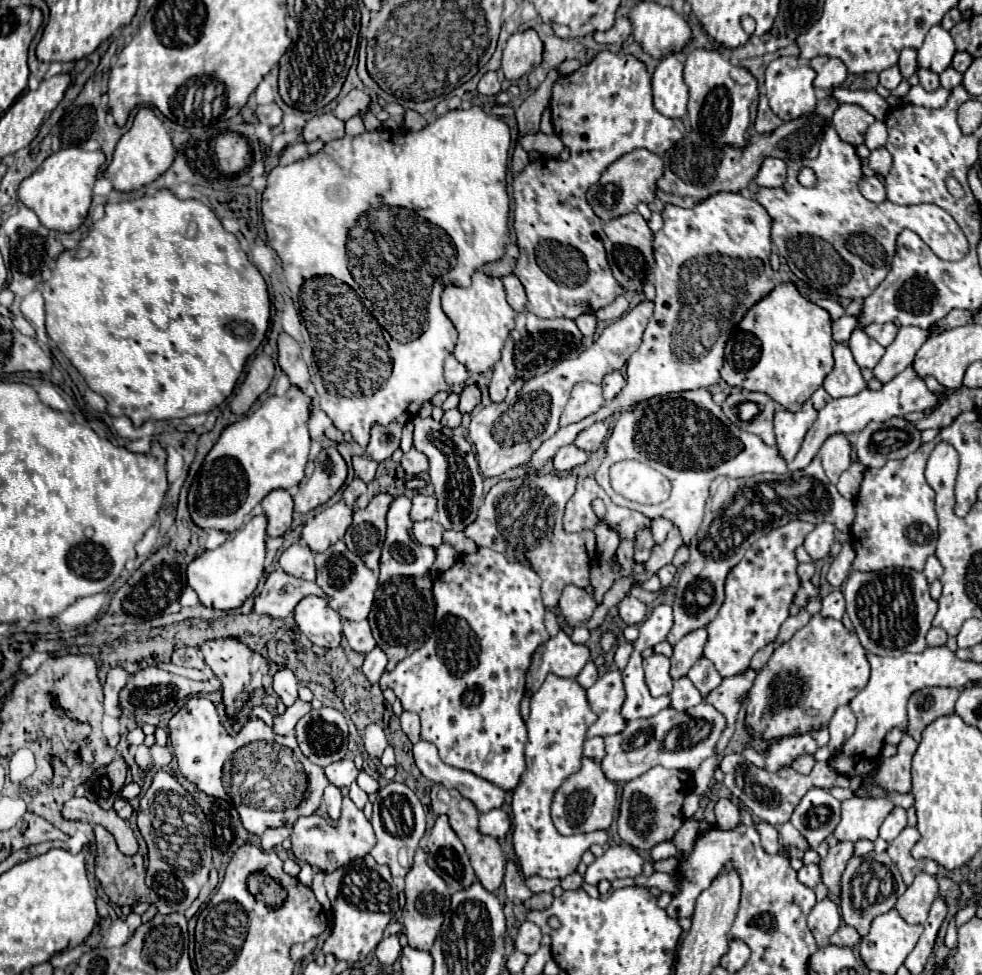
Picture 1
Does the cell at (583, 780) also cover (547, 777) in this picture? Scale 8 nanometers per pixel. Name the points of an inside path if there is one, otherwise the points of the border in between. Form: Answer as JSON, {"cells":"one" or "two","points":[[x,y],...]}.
{"cells":"two","points":[[583,758],[580,770],[573,772],[556,791],[551,806],[551,818],[556,831],[563,836],[601,830],[607,832]]}

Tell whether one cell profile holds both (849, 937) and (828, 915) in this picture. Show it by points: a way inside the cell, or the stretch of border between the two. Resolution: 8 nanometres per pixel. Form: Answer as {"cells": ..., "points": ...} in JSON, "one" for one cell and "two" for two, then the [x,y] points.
{"cells":"two","points":[[829,944],[829,938],[839,929],[840,923],[842,921]]}

